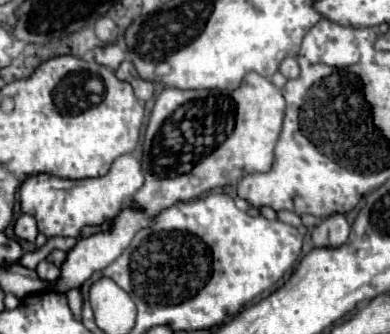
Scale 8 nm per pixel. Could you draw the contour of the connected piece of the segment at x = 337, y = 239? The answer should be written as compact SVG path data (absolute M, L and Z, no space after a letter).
M334 213L322 219L322 223L314 229L312 243L316 247L340 247L346 243L348 233L350 233L350 225L346 217L340 213Z

